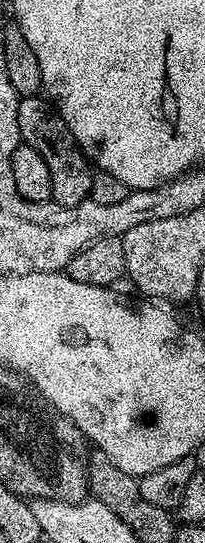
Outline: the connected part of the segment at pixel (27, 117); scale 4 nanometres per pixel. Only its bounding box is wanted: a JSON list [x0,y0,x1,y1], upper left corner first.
[18,95,95,207]

